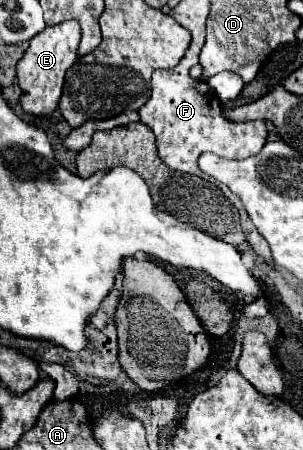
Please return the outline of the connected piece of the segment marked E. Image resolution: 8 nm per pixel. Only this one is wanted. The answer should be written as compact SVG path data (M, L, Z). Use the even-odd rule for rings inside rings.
M75 20L61 22L57 26L47 26L35 38L31 38L29 48L17 62L17 82L21 88L21 108L29 114L51 114L61 98L61 88L67 68L77 60L77 44L81 40L81 28Z

